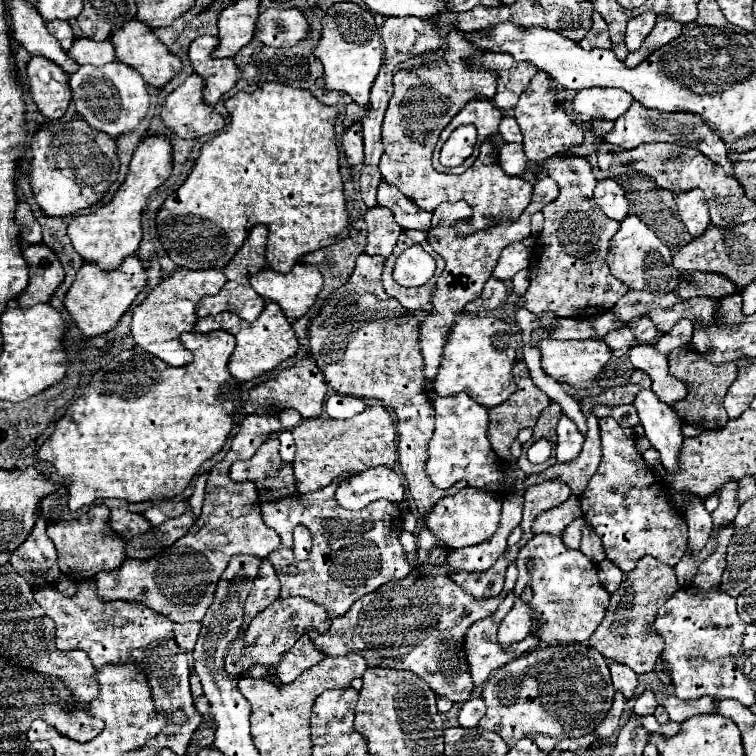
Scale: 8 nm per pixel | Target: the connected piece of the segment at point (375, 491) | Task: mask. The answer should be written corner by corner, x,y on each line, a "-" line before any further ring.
377,466
347,476
337,486
335,498
337,504
347,510
361,510
381,498
401,502
405,498
405,482
397,472
385,466

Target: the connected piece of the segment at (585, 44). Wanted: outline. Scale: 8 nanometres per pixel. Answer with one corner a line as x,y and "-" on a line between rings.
595,12
593,14
593,26
587,32
587,36
579,42
581,48
589,50
589,48
611,48
611,40
609,40
609,32
607,32
607,24
605,20

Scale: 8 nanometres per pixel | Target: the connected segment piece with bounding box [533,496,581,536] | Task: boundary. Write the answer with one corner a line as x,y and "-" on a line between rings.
571,496
565,504
561,504
561,508
551,508
549,512
541,512
541,516
537,516
537,520
533,520
533,532
535,534
551,532
551,534
561,536
565,526
569,522
573,522
579,514
581,514
579,500
575,496

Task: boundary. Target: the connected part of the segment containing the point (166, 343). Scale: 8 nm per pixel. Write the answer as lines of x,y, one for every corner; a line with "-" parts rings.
175,270
171,276
163,278
149,294
147,298
133,310
133,322
131,322
131,336
137,346
141,346
145,352
161,358
169,366
185,366
191,362
191,354
181,344
179,336
183,332
191,332
197,316
195,306
201,296
205,294
217,294
221,286
225,284
225,274
221,270

